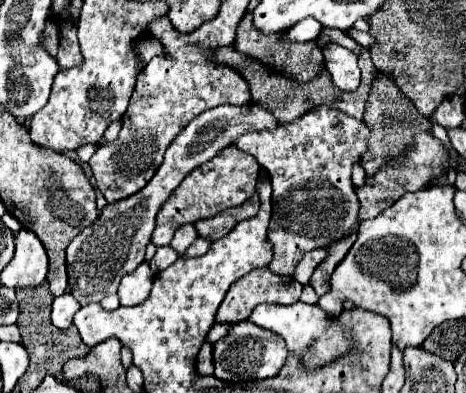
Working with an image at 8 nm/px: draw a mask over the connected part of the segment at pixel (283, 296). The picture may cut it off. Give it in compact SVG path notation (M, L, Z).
M258 268L252 270L250 274L246 274L244 278L240 278L238 282L234 282L226 294L226 298L222 300L222 306L216 312L216 324L234 324L240 320L248 320L254 306L270 302L270 304L294 304L300 300L300 292L302 292L302 284L298 284L296 280L286 280L274 272L270 272L268 268Z

